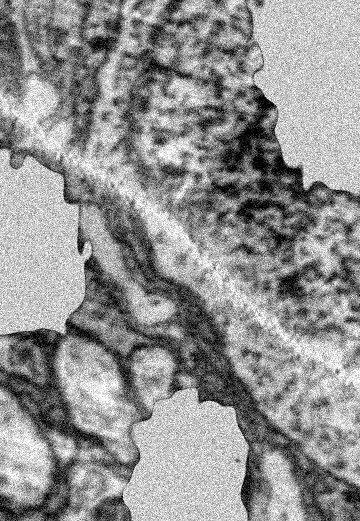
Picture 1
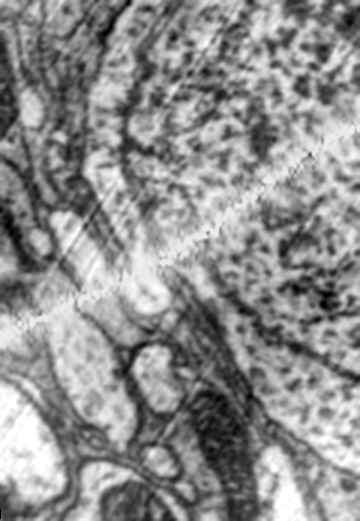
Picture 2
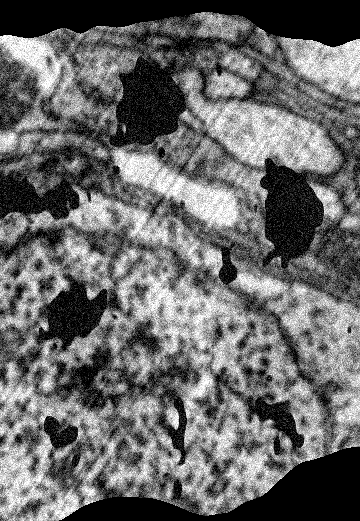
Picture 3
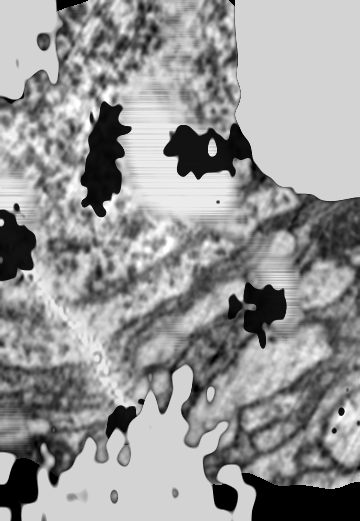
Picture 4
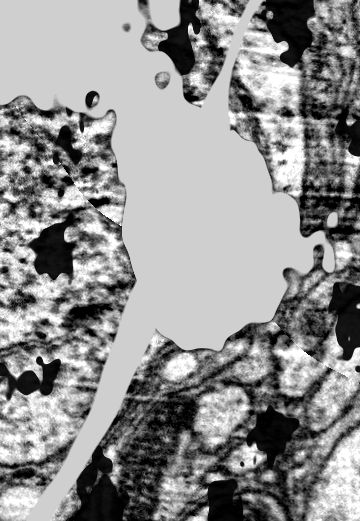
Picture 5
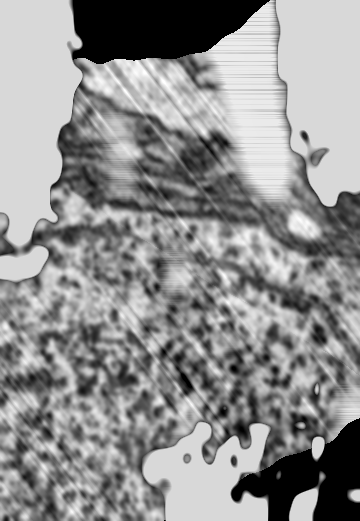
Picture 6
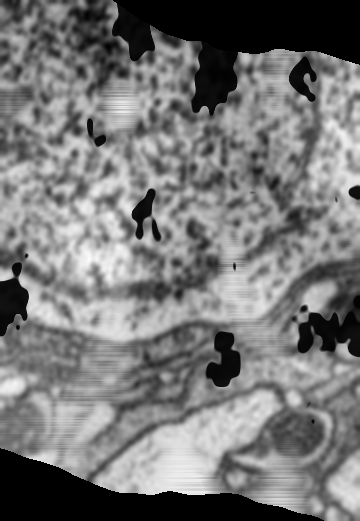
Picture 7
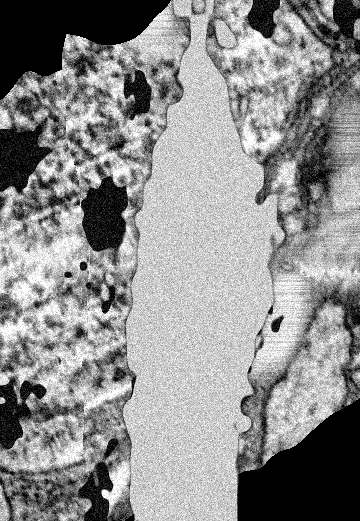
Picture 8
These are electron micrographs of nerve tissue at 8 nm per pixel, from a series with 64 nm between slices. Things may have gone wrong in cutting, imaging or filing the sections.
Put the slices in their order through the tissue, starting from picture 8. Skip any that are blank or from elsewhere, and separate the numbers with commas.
8, 7, 6, 5, 4, 3, 2, 1

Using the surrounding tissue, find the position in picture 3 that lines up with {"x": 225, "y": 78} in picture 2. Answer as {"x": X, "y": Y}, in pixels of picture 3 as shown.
{"x": 1, "y": 346}

